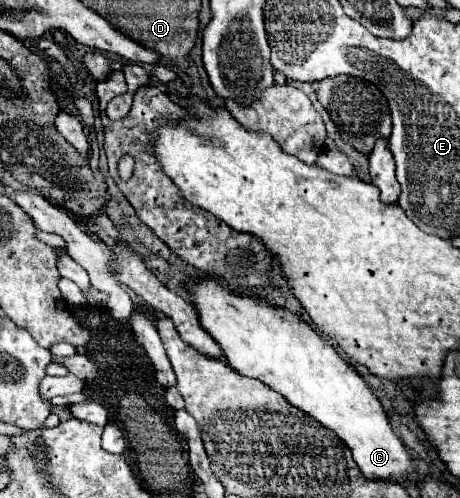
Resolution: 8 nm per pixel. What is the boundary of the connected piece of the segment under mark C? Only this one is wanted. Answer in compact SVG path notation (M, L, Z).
M210 278L202 280L194 284L190 294L194 296L194 306L200 312L202 326L220 344L228 364L242 376L256 378L264 382L266 386L270 386L272 390L280 392L292 406L304 410L306 414L316 418L322 426L330 428L340 440L348 444L348 448L352 450L354 462L358 464L360 472L366 478L396 482L398 478L408 478L412 474L412 456L408 454L406 446L396 436L396 432L392 430L390 420L380 400L372 394L364 378L346 360L342 360L340 354L332 350L332 346L320 334L312 330L312 326L302 322L296 314L290 314L282 308L272 306L264 298L232 294L218 280L210 280Z

